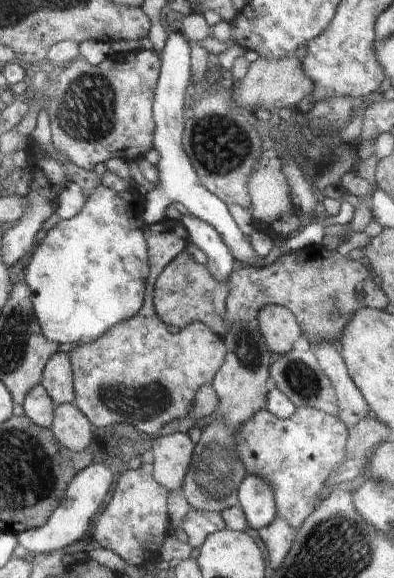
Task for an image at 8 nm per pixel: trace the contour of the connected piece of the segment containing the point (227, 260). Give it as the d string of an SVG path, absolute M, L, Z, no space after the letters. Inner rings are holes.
M182 215L180 224L188 232L189 242L196 244L208 258L206 268L208 272L222 282L229 280L229 274L236 267L236 262L230 246L226 246L220 232L205 220L200 220L195 216Z

